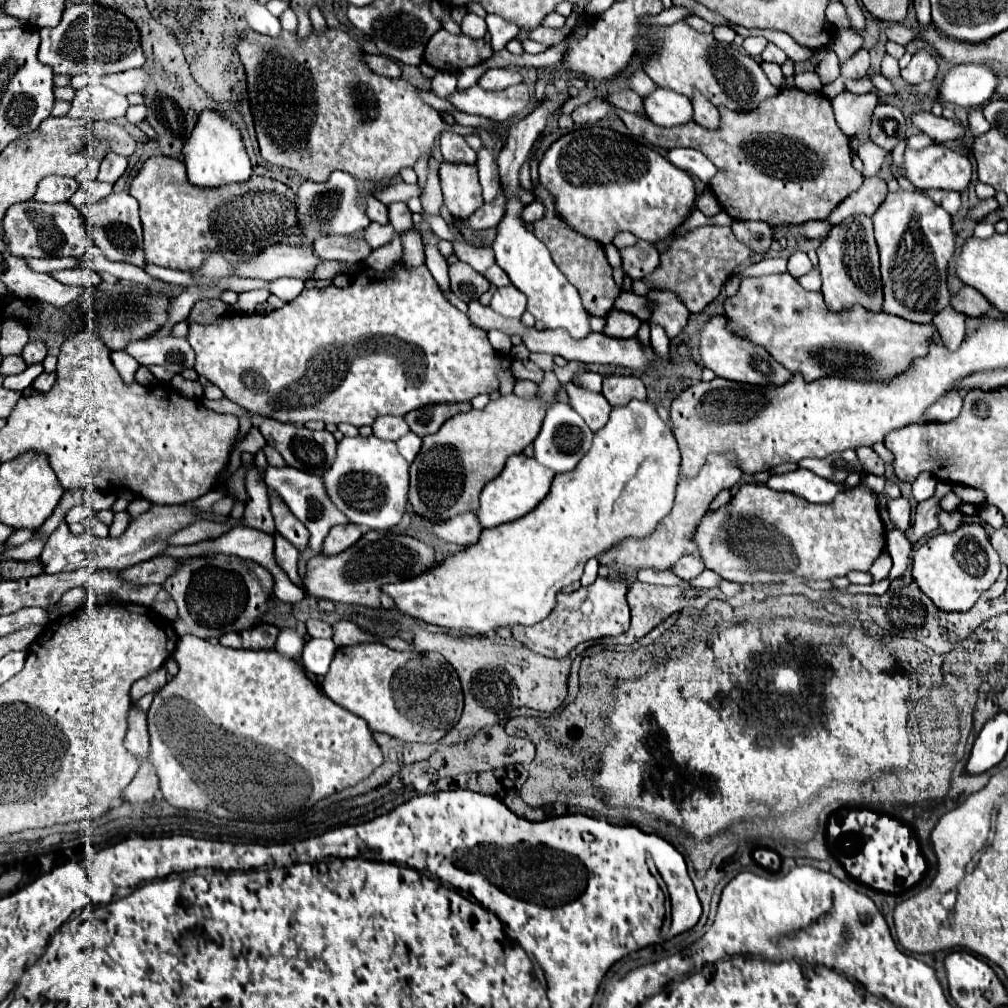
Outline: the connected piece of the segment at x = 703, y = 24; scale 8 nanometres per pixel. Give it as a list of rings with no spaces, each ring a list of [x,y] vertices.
[[[689,15],[689,17],[685,19],[685,23],[687,23],[689,27],[693,27],[693,29],[701,31],[701,33],[711,33],[711,31],[713,31],[713,25],[711,25],[711,23],[707,23],[705,19],[697,17],[697,15]]]

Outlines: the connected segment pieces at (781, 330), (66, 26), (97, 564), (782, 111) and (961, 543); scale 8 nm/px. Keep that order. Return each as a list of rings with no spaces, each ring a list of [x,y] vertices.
[[[775,273],[765,277],[745,277],[741,281],[739,293],[725,299],[727,329],[739,337],[749,339],[755,345],[765,347],[773,359],[777,359],[791,373],[803,375],[807,381],[815,381],[827,375],[839,375],[843,379],[893,379],[911,367],[913,359],[927,355],[927,343],[939,339],[937,327],[933,323],[921,325],[885,311],[867,311],[863,307],[847,307],[847,311],[827,309],[823,295],[819,291],[807,291],[789,273]]]
[[[67,5],[63,19],[53,29],[41,29],[39,61],[53,69],[55,75],[79,75],[93,71],[97,75],[121,73],[127,69],[143,67],[145,57],[139,45],[139,31],[119,11],[101,5]]]
[[[153,505],[147,513],[143,513],[139,519],[131,521],[129,527],[125,529],[125,533],[119,539],[99,539],[93,533],[83,533],[83,535],[73,535],[67,527],[65,521],[59,523],[59,527],[53,531],[53,535],[49,537],[39,561],[43,563],[45,573],[61,573],[61,571],[75,571],[75,569],[83,569],[83,567],[93,567],[93,569],[127,569],[131,565],[143,563],[153,559],[155,555],[159,555],[167,545],[163,543],[165,537],[173,535],[177,529],[187,527],[189,523],[197,521],[197,511],[183,507],[183,505]]]
[[[781,89],[779,95],[763,101],[751,113],[735,113],[719,107],[721,127],[717,131],[697,123],[667,129],[623,109],[615,109],[615,113],[633,135],[643,135],[657,147],[693,147],[707,155],[717,167],[709,185],[723,211],[735,221],[757,219],[781,225],[825,219],[863,183],[861,173],[851,165],[849,137],[839,131],[831,103],[821,93]]]
[[[977,523],[961,525],[949,535],[935,535],[913,553],[913,581],[941,611],[969,611],[999,575],[999,555]]]

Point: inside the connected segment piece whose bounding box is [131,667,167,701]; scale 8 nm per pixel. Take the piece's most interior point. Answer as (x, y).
(155, 680)

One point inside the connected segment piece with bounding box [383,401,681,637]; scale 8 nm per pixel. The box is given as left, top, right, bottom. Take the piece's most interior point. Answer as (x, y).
(625, 485)

